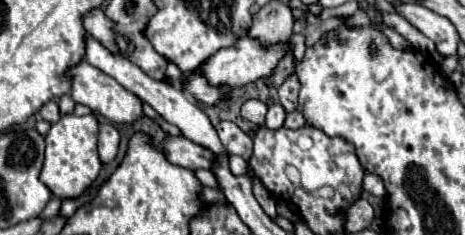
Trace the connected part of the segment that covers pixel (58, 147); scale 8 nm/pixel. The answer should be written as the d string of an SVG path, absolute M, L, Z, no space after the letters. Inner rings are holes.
M64 114L56 124L52 124L50 132L46 134L46 158L40 172L40 180L50 188L54 196L76 198L94 184L102 168L96 150L96 134L98 120L92 114L90 116Z

